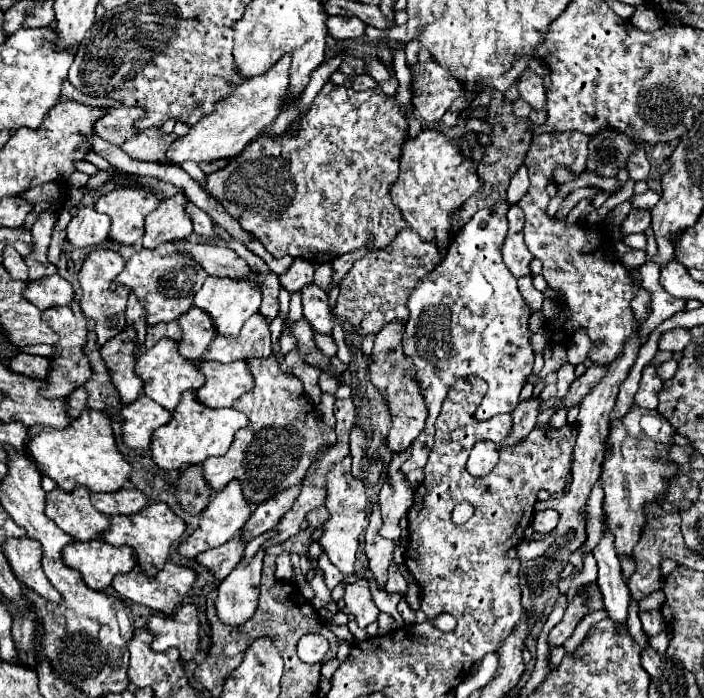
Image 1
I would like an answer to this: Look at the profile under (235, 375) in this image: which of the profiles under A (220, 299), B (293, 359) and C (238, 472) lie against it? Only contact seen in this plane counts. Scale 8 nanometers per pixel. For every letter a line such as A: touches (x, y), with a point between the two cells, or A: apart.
A: apart
B: apart
C: touches (253, 382)

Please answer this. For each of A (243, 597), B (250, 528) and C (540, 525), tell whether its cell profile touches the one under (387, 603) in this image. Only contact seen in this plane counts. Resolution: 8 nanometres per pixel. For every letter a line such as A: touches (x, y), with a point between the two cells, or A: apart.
A: apart
B: apart
C: apart

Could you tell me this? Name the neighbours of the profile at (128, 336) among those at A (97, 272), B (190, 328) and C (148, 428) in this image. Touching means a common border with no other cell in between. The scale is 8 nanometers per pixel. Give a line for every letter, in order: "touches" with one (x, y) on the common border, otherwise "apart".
A: touches (114, 336)
B: apart
C: touches (134, 400)

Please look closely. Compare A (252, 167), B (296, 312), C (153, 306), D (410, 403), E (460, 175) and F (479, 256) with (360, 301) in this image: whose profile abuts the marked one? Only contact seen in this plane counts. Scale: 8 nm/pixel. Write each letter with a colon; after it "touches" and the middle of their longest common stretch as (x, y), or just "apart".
A: touches (391, 241)
B: apart
C: apart
D: touches (388, 323)
E: touches (426, 240)
F: touches (417, 285)

